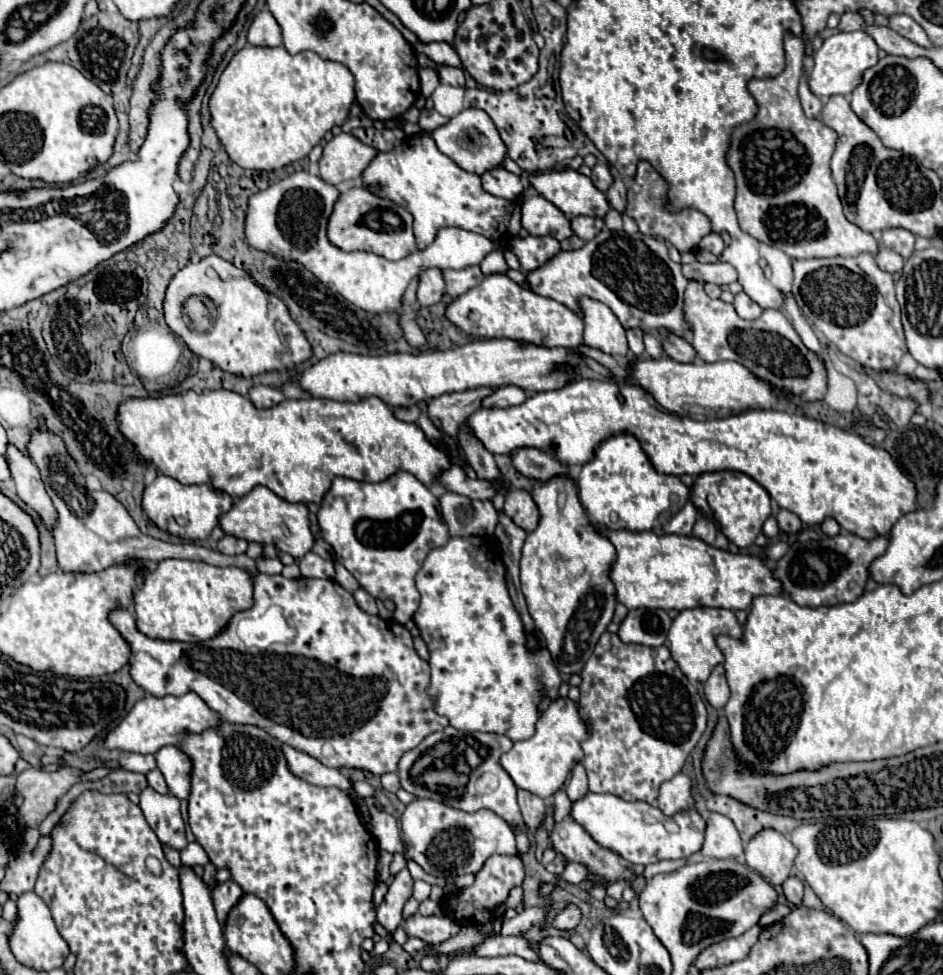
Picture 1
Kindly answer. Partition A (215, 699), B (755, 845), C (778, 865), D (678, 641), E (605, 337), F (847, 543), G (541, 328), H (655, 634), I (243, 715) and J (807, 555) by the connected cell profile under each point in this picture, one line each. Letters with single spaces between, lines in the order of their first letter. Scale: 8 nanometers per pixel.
A I
B C
D
E
F J
G
H

